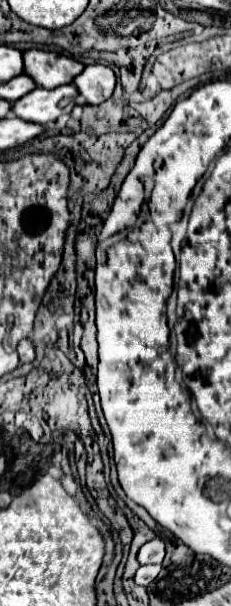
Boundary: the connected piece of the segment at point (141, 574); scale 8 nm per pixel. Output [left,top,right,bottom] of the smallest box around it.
[135,565,161,587]

